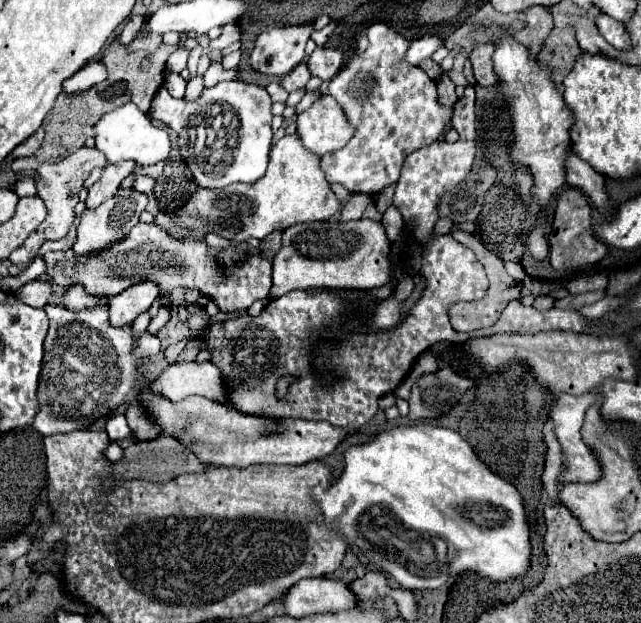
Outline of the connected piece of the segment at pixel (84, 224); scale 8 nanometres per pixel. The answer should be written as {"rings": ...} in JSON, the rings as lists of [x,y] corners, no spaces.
{"rings":[[[131,188],[131,190],[119,190],[113,198],[109,198],[97,208],[85,208],[81,214],[81,222],[77,226],[77,242],[73,250],[77,254],[89,254],[95,250],[103,250],[109,244],[121,240],[139,222],[139,214],[145,210],[147,202],[149,198],[143,192],[137,192],[135,188]]]}

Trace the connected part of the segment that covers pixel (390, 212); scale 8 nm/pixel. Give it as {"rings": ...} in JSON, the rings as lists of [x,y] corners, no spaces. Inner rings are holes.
{"rings":[[[389,206],[381,218],[381,224],[385,226],[385,232],[387,232],[387,238],[391,242],[395,242],[403,230],[403,218],[399,214],[399,210],[395,206]]]}

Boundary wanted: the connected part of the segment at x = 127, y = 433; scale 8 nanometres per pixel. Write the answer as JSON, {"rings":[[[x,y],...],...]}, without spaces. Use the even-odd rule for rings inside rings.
{"rings":[[[123,414],[109,416],[105,430],[107,430],[111,442],[123,442],[123,440],[127,440],[127,438],[133,436],[133,432],[131,432],[131,428],[129,428],[129,424],[127,424],[127,420],[125,420]]]}

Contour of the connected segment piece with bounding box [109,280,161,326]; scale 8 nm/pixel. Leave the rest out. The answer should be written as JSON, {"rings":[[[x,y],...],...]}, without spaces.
{"rings":[[[147,280],[145,284],[135,284],[127,288],[125,292],[109,298],[109,320],[113,326],[125,326],[133,322],[141,312],[149,310],[149,306],[157,300],[159,296],[157,284]]]}

